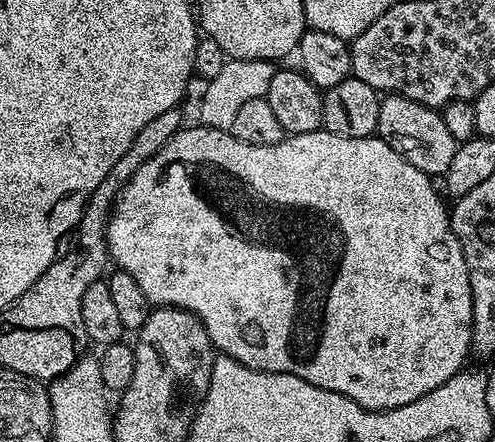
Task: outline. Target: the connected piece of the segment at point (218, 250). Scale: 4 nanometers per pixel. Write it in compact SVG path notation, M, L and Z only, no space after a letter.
M186 125L183 126L181 131L174 134L151 159L144 161L144 165L140 165L140 169L136 169L136 173L132 173L132 177L126 183L123 183L122 192L114 200L113 208L106 221L108 259L117 270L122 271L128 277L132 277L132 281L136 281L136 285L140 285L144 297L148 297L148 301L154 307L179 307L182 311L191 311L202 323L202 328L208 333L215 352L232 357L240 365L250 367L254 371L295 375L320 389L340 393L344 397L356 401L356 405L360 405L369 411L396 409L400 405L408 405L408 401L416 401L416 397L424 397L424 393L432 393L432 389L437 389L439 385L444 385L444 381L448 381L455 373L467 366L466 358L471 358L472 355L470 346L472 341L472 285L468 277L468 265L464 261L460 241L450 227L447 204L442 204L442 199L438 196L434 183L435 180L431 176L426 175L420 169L416 169L416 165L412 165L404 157L400 157L400 153L396 153L396 149L392 149L384 140L377 137L340 137L336 133L323 129L312 133L300 133L299 135L284 137L276 145L248 145L237 139L235 135L230 134L229 131L221 131L201 125L195 125L195 127Z

